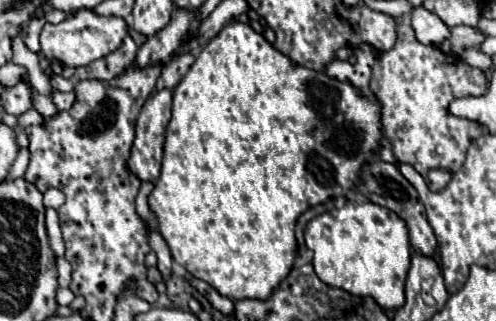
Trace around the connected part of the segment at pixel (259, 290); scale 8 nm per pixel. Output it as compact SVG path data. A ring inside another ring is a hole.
M229 22L215 38L203 46L195 62L191 64L187 76L181 78L177 88L173 90L173 108L171 108L171 122L167 126L167 140L163 148L163 166L161 174L155 182L155 188L149 196L149 208L159 222L159 234L165 238L171 256L177 264L181 264L189 274L199 280L211 284L221 296L231 300L243 298L269 298L271 290L291 272L297 256L297 240L293 236L295 220L307 208L327 202L329 198L345 196L355 180L361 174L361 166L365 162L373 162L377 148L381 144L381 120L379 120L379 104L373 96L361 98L357 90L349 82L339 82L329 78L325 72L317 72L299 64L293 64L285 54L281 54L275 46L271 46L265 36L257 34L249 24L243 22Z

